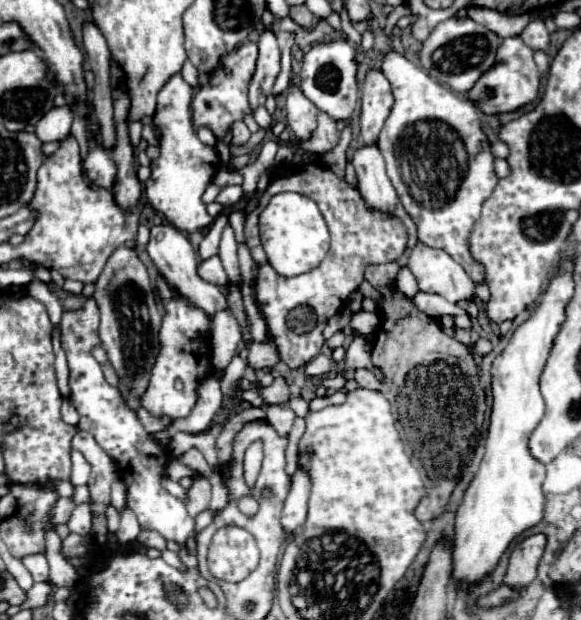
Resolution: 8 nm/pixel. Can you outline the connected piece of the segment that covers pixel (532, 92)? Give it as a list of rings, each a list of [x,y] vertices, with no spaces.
[[[505,38],[497,50],[497,60],[491,70],[487,70],[475,88],[467,94],[475,106],[485,114],[503,114],[503,112],[515,112],[517,108],[533,102],[539,94],[541,76],[533,60],[533,50],[523,44],[519,38]]]

